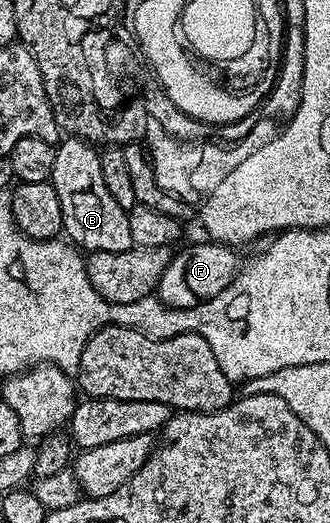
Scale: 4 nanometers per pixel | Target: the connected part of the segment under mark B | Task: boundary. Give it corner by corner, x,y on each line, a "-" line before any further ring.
64,137
55,146
53,172
49,180
57,192
57,200
61,200
63,230
76,247
87,252
125,252
132,249
127,211
113,200
113,196
109,196
109,188
105,188
105,180
101,176
99,150
92,143
84,142
82,138

